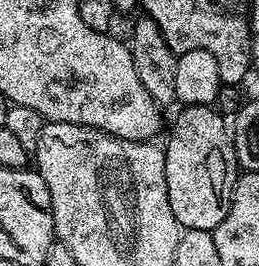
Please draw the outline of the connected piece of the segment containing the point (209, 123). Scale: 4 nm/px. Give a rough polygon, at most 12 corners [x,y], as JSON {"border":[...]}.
{"border":[[182,106],[163,149],[184,230],[229,215],[237,176],[228,122]]}

